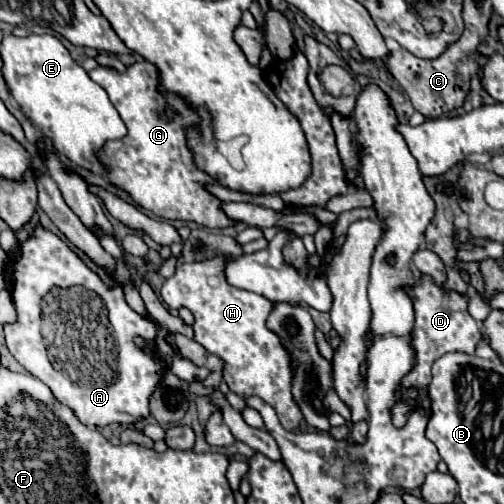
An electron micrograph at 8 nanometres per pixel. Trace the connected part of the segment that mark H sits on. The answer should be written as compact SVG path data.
M220 254L204 262L180 264L174 276L164 282L160 296L170 310L184 306L194 314L194 340L224 362L222 380L228 384L228 388L242 398L262 398L276 410L280 424L286 430L294 430L304 416L292 396L292 356L284 348L280 336L266 326L268 314L274 310L274 302L260 294L230 286L224 274L228 262L228 254Z

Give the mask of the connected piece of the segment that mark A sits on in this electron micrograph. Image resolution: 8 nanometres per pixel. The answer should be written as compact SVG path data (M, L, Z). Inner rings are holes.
M38 224L20 244L18 254L10 254L6 272L12 278L10 294L18 314L16 322L4 326L4 338L10 354L30 374L40 378L52 390L54 398L68 406L88 428L100 428L112 422L130 424L140 418L148 418L148 400L166 374L166 362L148 352L148 348L136 344L136 338L140 336L144 338L146 346L152 346L152 340L156 340L158 334L158 326L148 318L148 314L138 314L128 306L124 300L124 288L120 284L106 286L100 276L90 270L76 252L70 250L64 240L46 230L42 224ZM80 318L96 318L96 326L84 326L80 332Z

